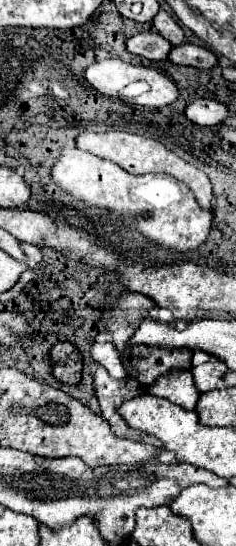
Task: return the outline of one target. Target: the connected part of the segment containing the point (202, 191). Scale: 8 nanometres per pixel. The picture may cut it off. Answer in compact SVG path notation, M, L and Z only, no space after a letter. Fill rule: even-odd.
M111 131L111 133L81 133L77 137L77 147L81 151L89 151L101 159L109 159L113 163L117 163L119 167L123 167L129 173L135 175L145 175L145 173L167 173L171 177L177 177L179 181L183 181L189 189L193 189L195 199L199 201L199 205L211 209L211 185L209 185L209 177L197 169L195 165L183 161L181 157L177 157L171 149L167 149L161 141L155 141L151 137L143 137L143 135L135 135L135 133L127 133L127 131Z

